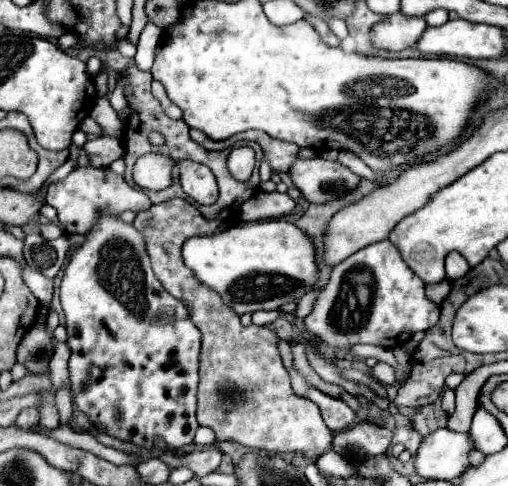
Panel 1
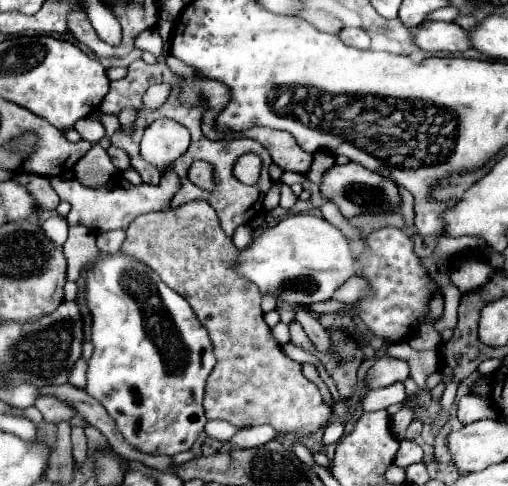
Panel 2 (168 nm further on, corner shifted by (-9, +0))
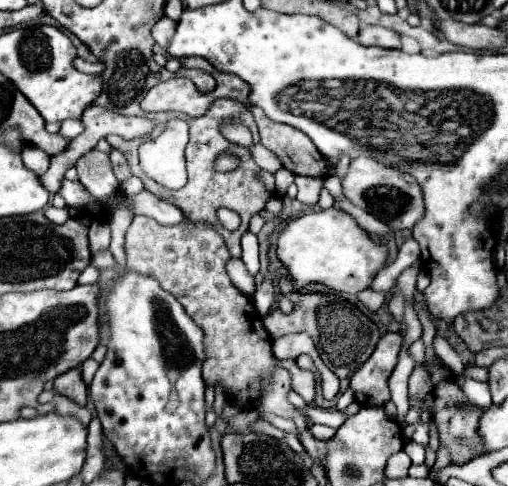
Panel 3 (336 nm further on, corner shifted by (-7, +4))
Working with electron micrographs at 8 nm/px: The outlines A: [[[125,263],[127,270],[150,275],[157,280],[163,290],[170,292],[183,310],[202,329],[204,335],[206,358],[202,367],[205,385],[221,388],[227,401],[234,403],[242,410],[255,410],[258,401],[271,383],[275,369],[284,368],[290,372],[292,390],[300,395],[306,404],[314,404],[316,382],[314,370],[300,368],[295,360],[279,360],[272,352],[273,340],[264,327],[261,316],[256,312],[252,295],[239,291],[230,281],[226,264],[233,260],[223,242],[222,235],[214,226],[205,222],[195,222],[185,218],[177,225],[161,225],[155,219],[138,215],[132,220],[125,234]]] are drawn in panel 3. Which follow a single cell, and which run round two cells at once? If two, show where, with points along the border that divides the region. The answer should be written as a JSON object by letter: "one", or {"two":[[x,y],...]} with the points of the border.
{"A":"one"}

